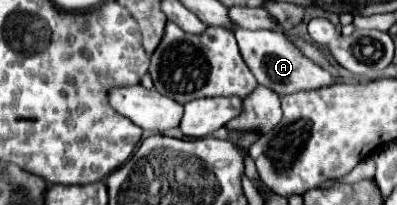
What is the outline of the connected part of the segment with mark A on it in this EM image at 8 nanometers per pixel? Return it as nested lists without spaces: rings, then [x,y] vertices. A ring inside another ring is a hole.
[[[237,27],[235,29],[235,39],[239,43],[243,61],[247,63],[247,67],[255,75],[257,83],[273,89],[277,95],[287,95],[287,93],[295,93],[295,91],[327,87],[327,85],[335,83],[335,79],[327,71],[323,71],[313,61],[303,57],[293,47],[293,43],[287,41],[287,37],[283,37],[283,35],[275,33],[275,31],[263,31],[263,29],[249,31],[249,29]]]

